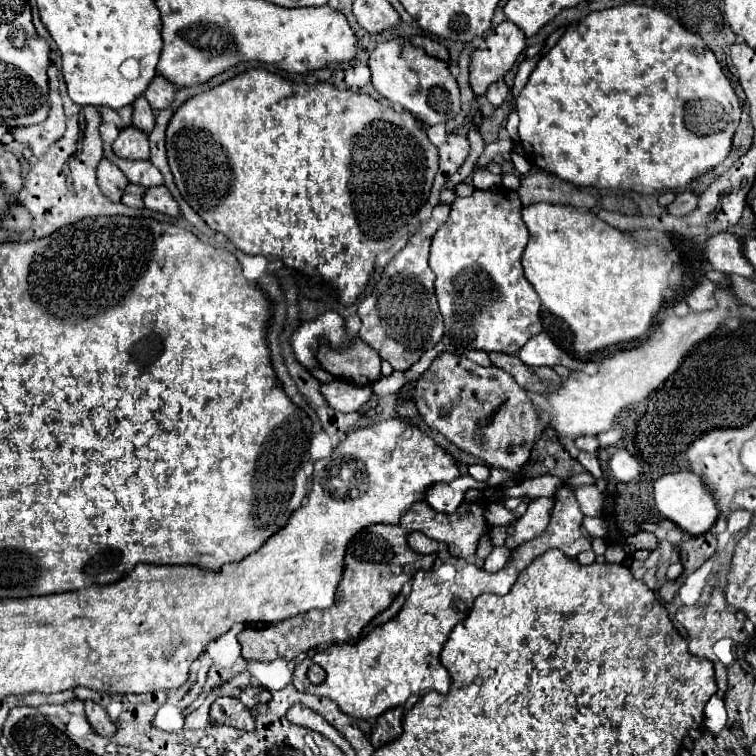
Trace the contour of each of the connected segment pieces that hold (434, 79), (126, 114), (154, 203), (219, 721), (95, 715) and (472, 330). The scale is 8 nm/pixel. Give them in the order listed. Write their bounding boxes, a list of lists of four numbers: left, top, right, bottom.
[[368,37,460,127],[100,107,132,129],[144,187,180,217],[210,697,254,731],[84,701,116,737],[430,185,540,355]]

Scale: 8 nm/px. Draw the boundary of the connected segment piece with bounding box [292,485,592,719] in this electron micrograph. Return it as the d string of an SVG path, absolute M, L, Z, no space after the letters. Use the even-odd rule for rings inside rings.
M562 485L556 491L554 509L546 531L536 539L514 549L512 559L498 573L486 573L484 569L478 569L474 563L468 563L466 559L452 557L444 543L430 539L421 532L412 532L407 538L409 546L420 554L435 551L437 558L430 570L416 572L412 579L412 593L408 595L398 615L386 621L384 625L378 625L372 631L368 631L368 635L354 645L332 643L322 647L312 659L304 657L296 661L292 679L294 687L302 693L320 695L336 701L346 715L356 719L380 717L384 711L404 705L410 695L426 689L448 693L450 675L440 663L440 651L450 635L450 629L470 613L470 607L478 595L506 595L514 585L518 573L544 551L556 547L570 559L574 559L580 551L592 549L590 539L582 533L582 519L584 515L576 501L574 489ZM310 663L318 663L326 671L324 683L312 685L308 681L306 671Z

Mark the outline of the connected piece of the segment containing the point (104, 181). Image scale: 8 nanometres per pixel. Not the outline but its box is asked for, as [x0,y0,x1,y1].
[98,159,128,203]

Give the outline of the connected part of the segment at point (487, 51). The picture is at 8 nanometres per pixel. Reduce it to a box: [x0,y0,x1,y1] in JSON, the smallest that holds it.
[470,21,526,95]

